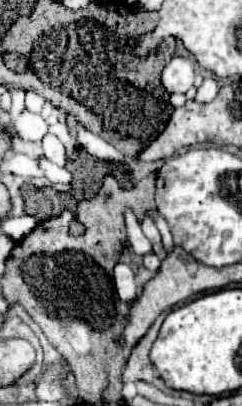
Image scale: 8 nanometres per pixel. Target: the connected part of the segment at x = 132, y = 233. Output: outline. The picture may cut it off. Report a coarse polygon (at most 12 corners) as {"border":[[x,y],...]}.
{"border":[[126,212],[128,240],[134,252],[152,252],[150,240],[142,234],[134,212]]}

